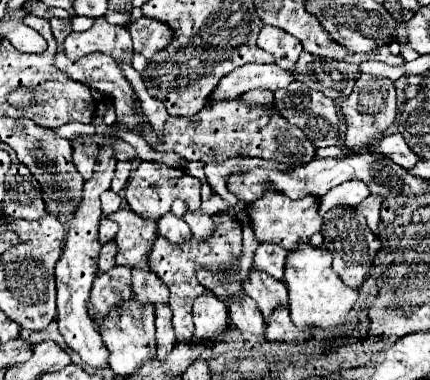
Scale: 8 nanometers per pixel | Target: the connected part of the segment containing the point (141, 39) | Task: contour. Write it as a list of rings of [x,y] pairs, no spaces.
[[[146,16],[132,22],[128,30],[134,42],[134,52],[144,54],[146,58],[152,58],[156,52],[164,50],[172,40],[172,30],[166,24]]]

